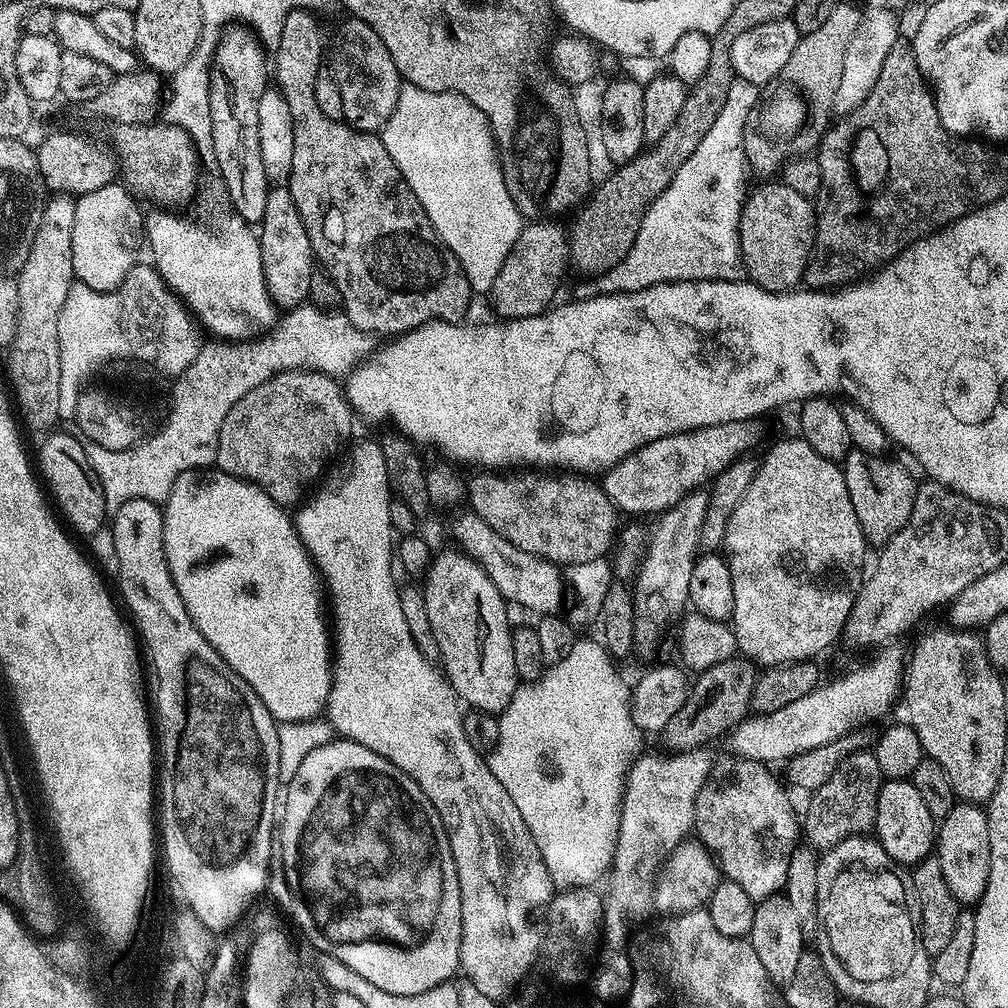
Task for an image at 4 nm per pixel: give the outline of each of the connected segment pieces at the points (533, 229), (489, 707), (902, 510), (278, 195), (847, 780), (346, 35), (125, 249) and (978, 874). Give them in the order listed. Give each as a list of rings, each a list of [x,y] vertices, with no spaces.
[[[528,222],[521,227],[518,242],[514,242],[510,254],[506,254],[506,262],[502,262],[502,270],[498,270],[498,278],[494,278],[490,293],[492,308],[504,320],[530,318],[548,311],[557,299],[556,291],[564,280],[564,271],[570,268],[565,229],[563,232],[556,222],[536,223],[540,222]]]
[[[459,550],[437,551],[428,567],[427,580],[428,584],[423,585],[426,615],[434,630],[444,675],[469,709],[491,714],[503,712],[518,687],[514,670],[513,625],[508,624],[510,608],[504,596],[498,586],[490,582],[486,570]]]
[[[851,451],[842,461],[846,490],[850,490],[850,503],[854,506],[854,514],[858,514],[858,522],[864,531],[864,539],[869,545],[883,546],[906,526],[910,514],[914,510],[914,498],[918,487],[906,469],[887,455],[875,456],[865,452]]]
[[[287,186],[269,187],[266,194],[266,214],[258,225],[258,239],[264,281],[272,303],[280,310],[299,308],[308,300],[314,257],[306,226],[302,226],[302,214],[298,214],[298,206],[294,206],[294,198]]]
[[[861,750],[850,754],[850,758],[846,758],[834,774],[830,774],[827,782],[811,793],[809,800],[812,801],[802,812],[803,839],[813,849],[827,850],[851,836],[871,833],[876,826],[876,803],[881,783],[875,751]]]
[[[348,18],[337,30],[332,44],[330,40],[330,56],[331,52],[330,71],[334,82],[338,82],[338,91],[342,93],[344,120],[360,132],[379,133],[390,114],[394,114],[402,87],[400,71],[394,58],[390,58],[390,50],[386,50],[386,42],[382,42],[364,20]]]
[[[120,182],[102,186],[102,190],[90,190],[90,194],[75,197],[75,202],[74,238],[70,238],[72,275],[92,290],[112,292],[132,269],[132,248],[142,244],[146,232],[145,213],[140,213],[137,197]]]
[[[957,803],[950,814],[939,821],[934,854],[942,866],[946,886],[950,886],[950,894],[954,894],[957,904],[979,904],[990,878],[990,826],[987,811],[978,804]]]

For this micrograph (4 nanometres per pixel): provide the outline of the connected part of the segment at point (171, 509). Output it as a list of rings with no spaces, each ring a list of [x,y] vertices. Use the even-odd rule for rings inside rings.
[[[213,466],[203,470],[182,474],[174,482],[167,500],[163,501],[164,514],[164,549],[166,562],[170,574],[174,578],[174,586],[178,586],[178,594],[182,594],[182,602],[198,630],[202,630],[202,638],[218,650],[218,654],[228,663],[230,670],[234,670],[246,681],[262,698],[266,710],[277,722],[294,720],[315,720],[325,711],[328,703],[328,690],[332,680],[332,660],[330,659],[330,628],[326,623],[326,616],[320,613],[320,592],[322,596],[322,581],[316,566],[308,557],[304,543],[296,532],[296,526],[291,515],[283,512],[281,505],[274,498],[270,498],[262,489],[253,484],[247,484],[236,476],[221,472]]]

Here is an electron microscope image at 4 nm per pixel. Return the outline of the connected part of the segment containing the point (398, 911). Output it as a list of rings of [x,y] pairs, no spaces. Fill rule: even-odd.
[[[333,738],[327,744],[318,746],[302,758],[302,766],[287,781],[286,791],[282,796],[282,823],[278,828],[278,856],[284,859],[283,880],[288,884],[292,916],[304,936],[316,947],[317,953],[325,952],[338,962],[346,962],[350,970],[362,974],[378,990],[386,990],[386,994],[422,994],[422,990],[430,990],[439,984],[447,984],[453,979],[455,972],[461,971],[460,942],[462,938],[462,894],[458,890],[458,870],[454,866],[454,858],[450,850],[450,842],[446,830],[442,826],[442,818],[438,818],[438,810],[426,798],[426,794],[398,766],[394,766],[385,756],[374,754],[374,750],[366,750],[356,740]]]

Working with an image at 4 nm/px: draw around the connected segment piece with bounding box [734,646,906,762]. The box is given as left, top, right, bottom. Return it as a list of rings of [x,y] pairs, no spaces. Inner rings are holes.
[[[896,646],[881,647],[876,654],[877,656],[869,664],[864,664],[861,668],[846,673],[841,680],[832,680],[829,684],[828,681],[821,683],[819,688],[806,694],[806,698],[798,698],[798,702],[790,702],[790,706],[782,706],[782,710],[774,710],[765,716],[752,714],[741,720],[734,729],[737,746],[748,748],[746,756],[749,760],[787,762],[798,754],[809,752],[818,746],[826,746],[826,742],[834,742],[847,732],[859,729],[861,726],[868,726],[871,720],[886,715],[892,708],[892,699],[895,696],[897,699],[901,695],[906,671],[906,656],[905,653],[900,653]]]

